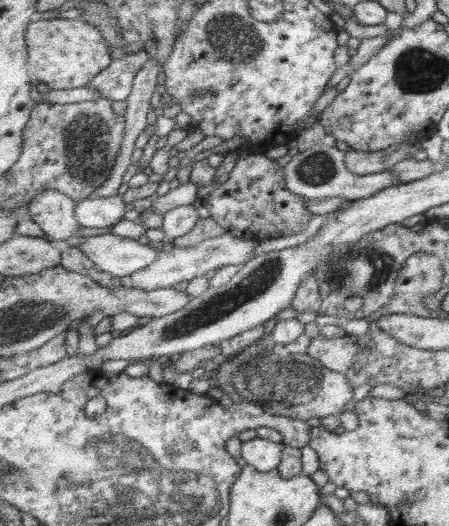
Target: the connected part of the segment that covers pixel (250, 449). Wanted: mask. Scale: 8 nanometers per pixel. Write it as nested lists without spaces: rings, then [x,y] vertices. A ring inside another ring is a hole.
[[[257,437],[241,442],[241,457],[247,465],[255,466],[261,472],[269,472],[281,466],[285,444]]]

